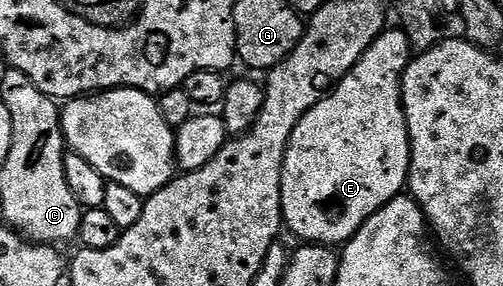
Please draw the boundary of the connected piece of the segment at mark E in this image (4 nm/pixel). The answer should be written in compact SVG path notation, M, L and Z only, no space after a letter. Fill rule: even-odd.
M394 26L392 28L390 27L378 34L375 42L371 42L371 46L363 54L361 61L337 83L337 87L333 91L326 94L311 110L307 110L307 114L303 114L299 126L295 126L295 134L291 134L291 142L287 146L287 154L283 162L281 215L284 227L288 231L290 228L298 236L298 241L330 246L344 245L382 206L391 202L396 196L402 195L403 189L406 187L409 179L409 131L407 130L407 118L403 110L403 102L401 101L401 79L411 59L411 51L409 52L411 41L409 35L400 27Z

